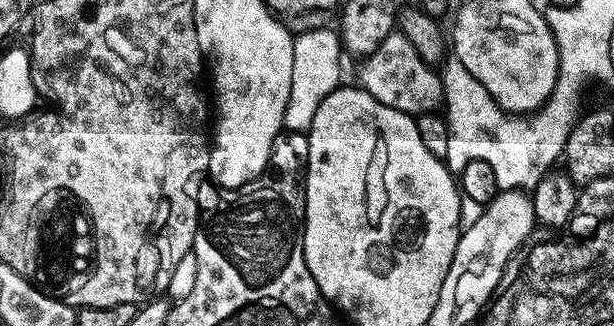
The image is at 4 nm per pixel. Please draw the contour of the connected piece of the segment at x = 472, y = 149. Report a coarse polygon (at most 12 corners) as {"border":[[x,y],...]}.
{"border":[[453,55],[440,65],[446,168],[531,191],[566,152],[581,84],[550,121],[507,115]]}

